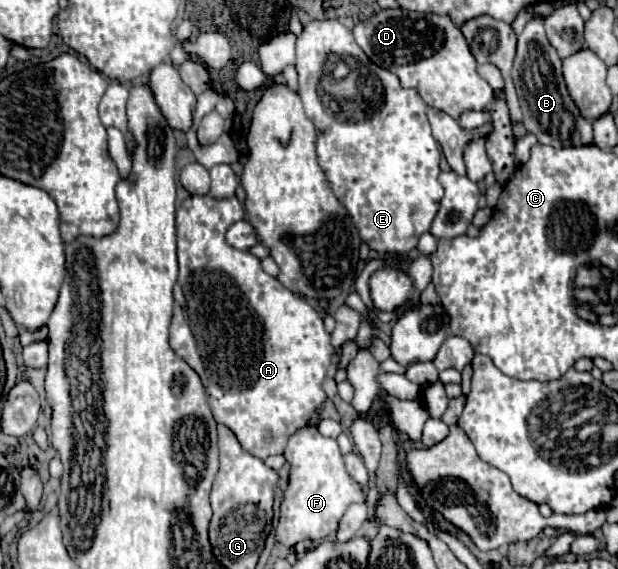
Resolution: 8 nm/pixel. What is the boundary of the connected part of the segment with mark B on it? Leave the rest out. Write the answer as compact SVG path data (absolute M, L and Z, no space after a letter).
M541 18L529 20L523 34L519 36L513 80L517 86L521 110L523 110L523 124L527 132L539 138L539 144L549 144L553 148L593 144L591 122L579 114L575 102L567 92L563 74L561 74L561 60L545 36Z

